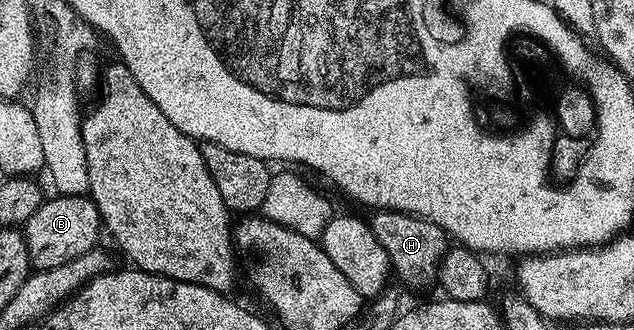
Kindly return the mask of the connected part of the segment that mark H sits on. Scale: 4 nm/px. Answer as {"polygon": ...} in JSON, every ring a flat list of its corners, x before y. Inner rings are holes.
{"polygon":[[376,210,369,222,373,229,373,237,381,241,381,249,391,262,394,278,400,279,411,291,423,291,426,287,435,287,439,281,439,266,449,246,449,237,437,225,406,215,400,211]]}

